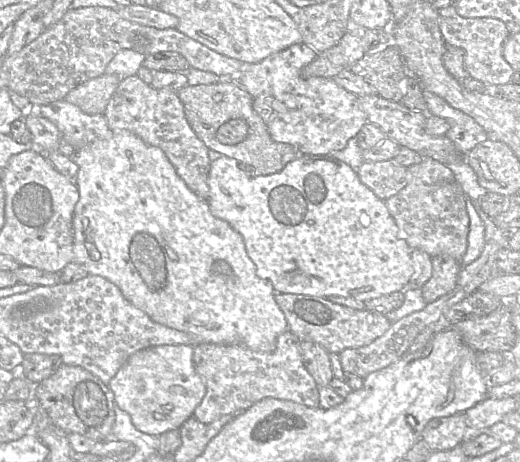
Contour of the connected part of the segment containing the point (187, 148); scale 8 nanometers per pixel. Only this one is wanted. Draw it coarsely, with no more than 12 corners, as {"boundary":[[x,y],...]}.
{"boundary":[[133,75],[104,115],[160,148],[209,204],[209,148],[176,91]]}

